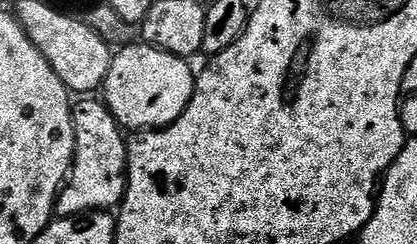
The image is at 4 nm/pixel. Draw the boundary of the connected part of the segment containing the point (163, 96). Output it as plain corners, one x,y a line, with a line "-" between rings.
135,42
127,48
119,48
113,53
110,61
110,69
106,75
104,85
104,103
116,117
123,129
130,130
153,130
155,128
167,128
188,106
188,102
194,93
195,69
190,69
185,59
173,56
164,50
154,48
145,42

